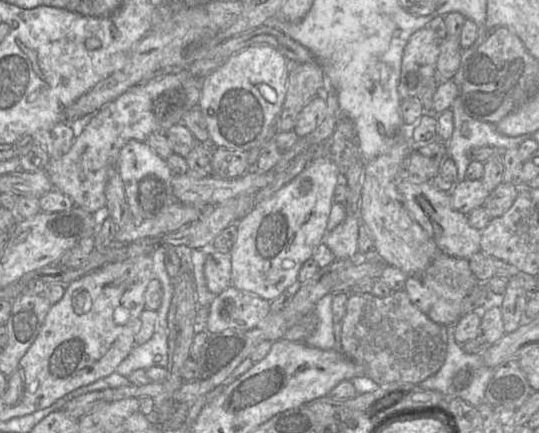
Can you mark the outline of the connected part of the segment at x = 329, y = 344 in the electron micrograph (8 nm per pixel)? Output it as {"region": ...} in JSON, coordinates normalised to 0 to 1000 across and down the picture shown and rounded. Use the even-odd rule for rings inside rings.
{"region":[[[607,679],[584,704],[590,732],[584,764],[564,788],[566,794],[597,808],[633,808],[633,744],[620,741],[616,693],[620,679]]]}

